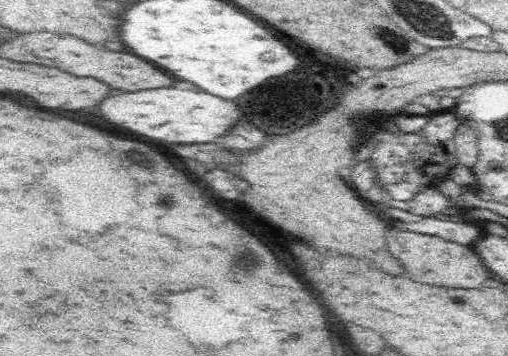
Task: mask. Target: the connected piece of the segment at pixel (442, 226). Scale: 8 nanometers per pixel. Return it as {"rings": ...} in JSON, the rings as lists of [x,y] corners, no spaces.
{"rings":[[[419,219],[419,221],[393,221],[393,227],[399,231],[413,231],[423,235],[437,235],[447,241],[455,243],[471,243],[477,237],[477,227],[471,223],[456,223],[455,221],[442,221],[441,219]]]}

